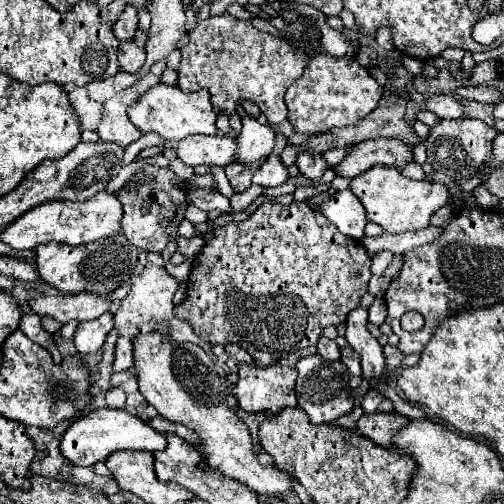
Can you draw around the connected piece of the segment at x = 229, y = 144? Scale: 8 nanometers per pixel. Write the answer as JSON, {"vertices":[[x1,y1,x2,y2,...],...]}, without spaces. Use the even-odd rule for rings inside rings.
{"vertices":[[216,134,216,136,188,136,180,142,168,142,168,146,176,148,176,154,180,160,184,160,188,166,198,164,212,164,212,166,226,166,236,162,236,138,228,134]]}

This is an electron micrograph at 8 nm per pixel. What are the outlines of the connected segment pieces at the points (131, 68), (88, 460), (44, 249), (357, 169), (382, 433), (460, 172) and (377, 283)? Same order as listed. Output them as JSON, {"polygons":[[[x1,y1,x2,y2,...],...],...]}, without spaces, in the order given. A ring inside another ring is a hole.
{"polygons":[[[134,42,120,44,120,48,118,48,118,62,120,62,120,68,124,72,136,74,142,68,144,58,146,58,144,48,138,48]],[[100,408,90,412,88,416,74,422,60,440,62,454,76,466,94,466,100,460,106,460,112,452,118,450,164,450,168,446,166,436,156,432,148,422,144,422,140,416,134,416,126,410,114,410,114,408]],[[124,234,108,236,94,244,68,246,60,242,48,242,36,248,36,270,42,280,60,292,94,292,108,294,120,284,128,282,132,270,138,264,138,250,124,238]],[[376,138,356,144,354,150,334,166,338,176,354,178,372,166,406,166,414,162,414,148,400,138]],[[378,412,378,414,364,414,360,420,358,420,358,426,356,430,360,434,364,434,366,438,370,438,372,442,376,442,378,446,384,446,384,448,394,448,396,452,402,454,400,448,392,446,390,440,394,436,394,432,400,428,402,420,398,418,398,414,394,412]],[[458,118,458,120,440,120,426,138,426,156,428,164,454,180,470,180,478,176,492,162,492,140,496,138,496,130,476,118]],[[372,276,372,278,370,278,370,292,380,298,380,296,386,292,388,284,390,284,390,280,384,278,384,276]]]}

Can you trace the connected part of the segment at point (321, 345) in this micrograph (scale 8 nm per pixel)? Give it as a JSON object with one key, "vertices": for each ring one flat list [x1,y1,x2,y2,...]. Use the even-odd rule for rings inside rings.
{"vertices":[[322,336,322,338,318,340,316,348,318,348,318,354,320,354,322,358,326,358,326,360,338,360,338,358,340,358,340,348,338,348,336,340,332,340,332,338]]}

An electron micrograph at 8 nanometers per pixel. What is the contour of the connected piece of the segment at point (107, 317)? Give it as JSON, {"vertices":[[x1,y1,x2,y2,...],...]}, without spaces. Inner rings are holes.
{"vertices":[[110,312,98,316,96,320,88,320,88,322,80,322,78,330,76,330,76,350,80,354,94,354,102,348,108,332,114,328,114,318]]}

